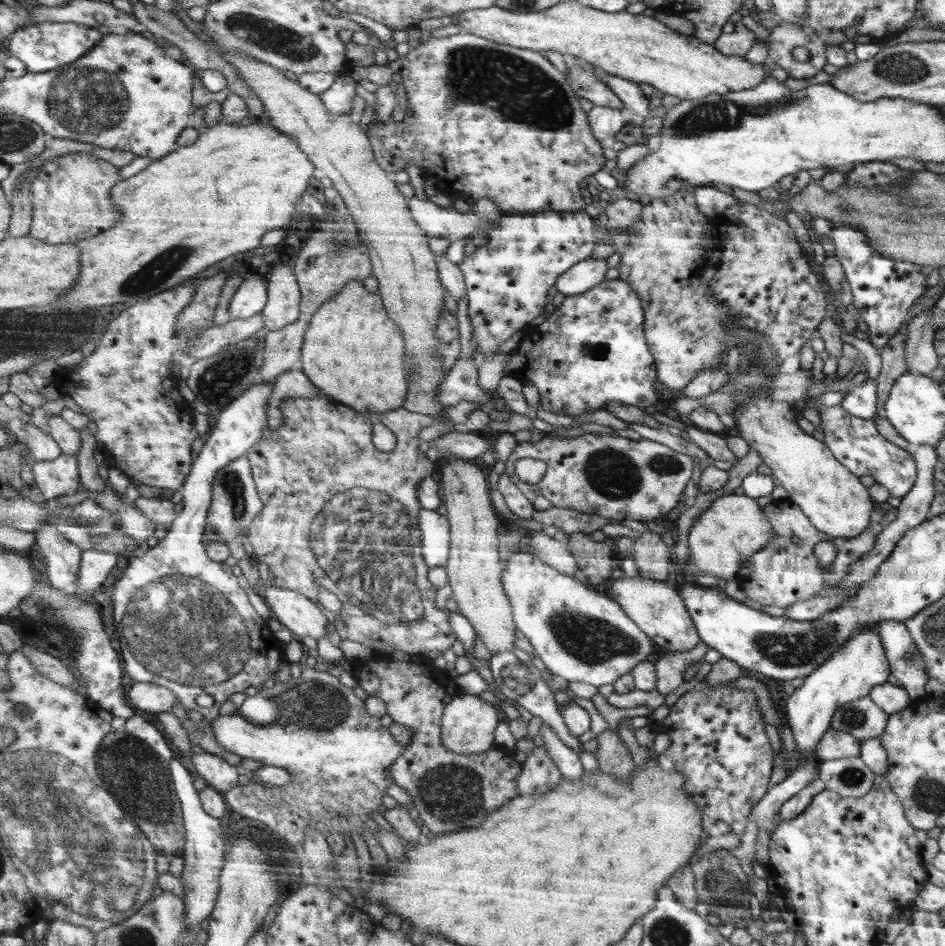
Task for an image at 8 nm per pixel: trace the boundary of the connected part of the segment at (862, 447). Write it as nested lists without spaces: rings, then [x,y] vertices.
[[[819,394],[819,396],[814,398],[815,407],[820,414],[821,428],[825,433],[823,443],[832,451],[834,458],[856,476],[872,476],[876,483],[885,486],[890,491],[890,496],[897,496],[898,498],[906,496],[917,479],[917,466],[912,453],[909,453],[901,446],[892,444],[892,442],[886,440],[886,438],[877,431],[873,419],[863,419],[854,416],[853,414],[844,411],[844,408],[840,405],[826,408],[818,404],[821,395],[822,394]]]

